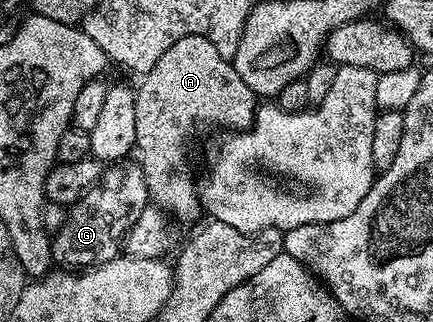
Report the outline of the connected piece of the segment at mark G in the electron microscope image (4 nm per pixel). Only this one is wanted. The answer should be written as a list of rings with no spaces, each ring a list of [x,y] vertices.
[[[125,158],[113,163],[112,168],[101,175],[100,180],[83,198],[76,204],[71,205],[65,214],[62,226],[51,237],[52,258],[55,267],[60,270],[83,270],[86,268],[97,268],[99,264],[105,264],[121,255],[124,246],[124,235],[142,218],[142,210],[146,210],[150,204],[148,199],[148,187],[144,171],[135,159]]]

